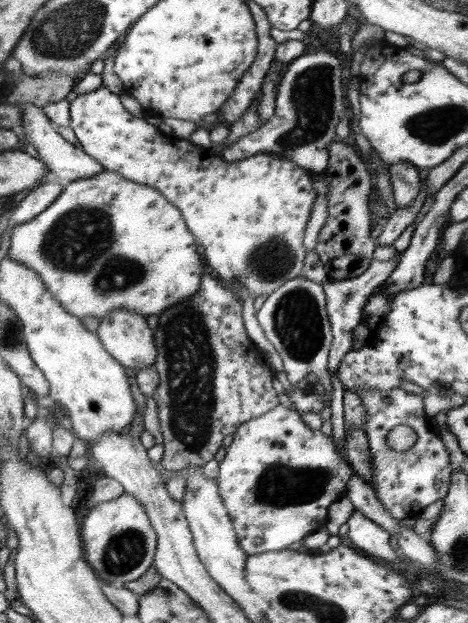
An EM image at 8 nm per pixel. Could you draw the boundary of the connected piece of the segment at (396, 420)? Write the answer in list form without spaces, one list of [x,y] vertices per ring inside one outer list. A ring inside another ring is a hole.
[[[402,386],[390,390],[359,388],[355,393],[366,407],[365,433],[369,441],[373,484],[378,500],[392,518],[402,520],[418,517],[426,506],[446,496],[452,471],[450,453],[444,446],[441,435],[433,428],[432,417],[426,416],[423,397],[404,391]],[[398,425],[410,426],[417,434],[416,444],[410,450],[392,450],[386,443],[386,435]]]

